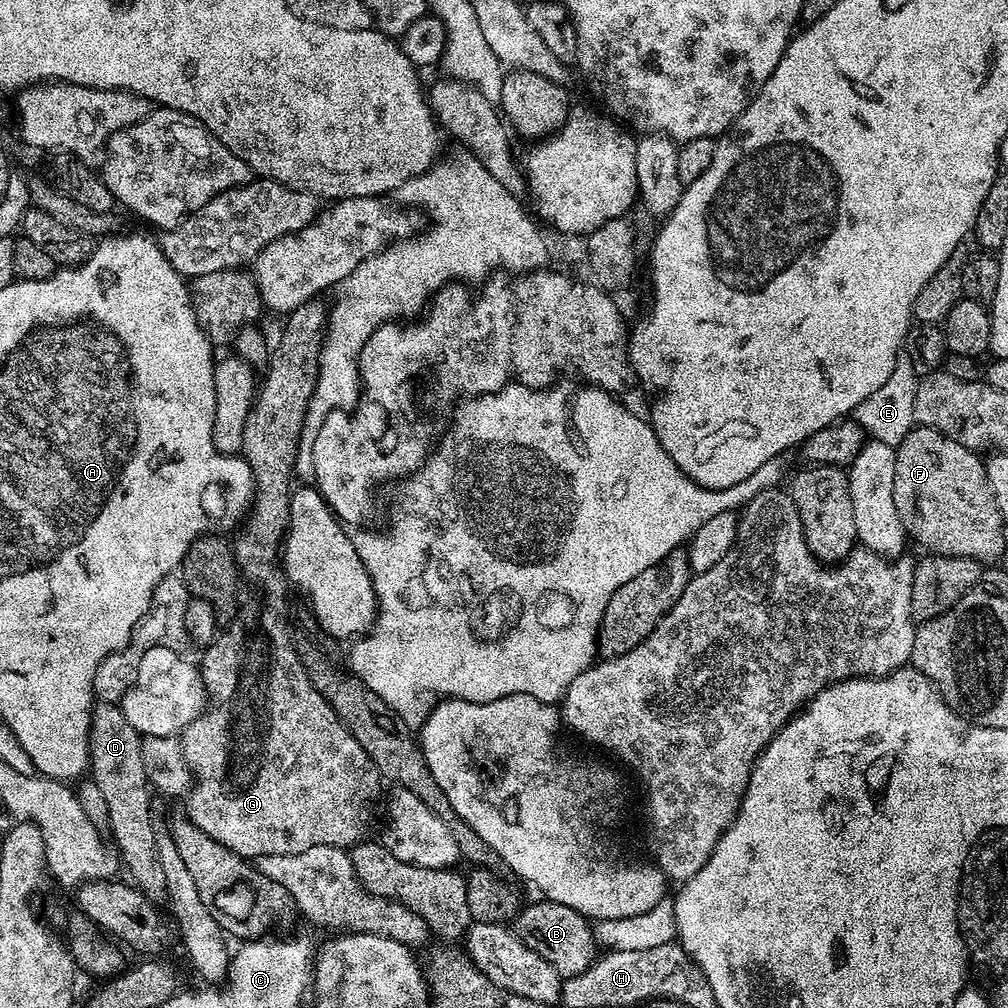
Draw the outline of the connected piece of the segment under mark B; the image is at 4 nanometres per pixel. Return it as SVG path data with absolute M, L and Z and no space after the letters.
M537 899L537 904L525 903L514 921L514 932L522 943L536 951L557 971L567 978L582 974L598 958L598 941L587 916L570 910L553 900Z

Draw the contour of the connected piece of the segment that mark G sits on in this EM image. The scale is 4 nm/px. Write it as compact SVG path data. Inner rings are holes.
M320 298L310 299L302 306L295 308L293 312L287 313L285 320L288 321L285 322L284 329L281 330L276 344L274 340L274 347L271 349L267 365L263 369L263 372L265 371L264 376L262 372L262 379L259 381L258 391L252 402L252 409L246 418L246 426L242 430L240 452L243 455L246 467L252 471L254 495L251 509L243 521L243 523L245 522L244 529L237 534L236 544L234 540L234 559L241 577L245 581L248 579L258 591L264 592L265 604L258 605L253 612L244 612L241 616L234 617L232 625L225 632L223 629L215 640L203 649L204 657L198 660L198 667L204 683L207 707L200 713L198 719L184 728L179 737L182 754L190 766L193 777L192 791L186 797L186 803L188 803L186 818L194 826L198 826L198 830L202 830L207 836L214 838L214 842L226 846L234 854L245 858L259 858L270 854L302 854L302 850L310 850L310 846L330 846L331 844L335 848L347 849L349 846L361 843L367 837L364 835L372 828L372 819L376 816L376 799L380 796L381 786L384 786L380 772L375 768L374 762L370 762L366 750L362 750L362 746L358 746L354 734L350 734L347 726L338 718L338 714L334 714L330 702L326 702L326 698L322 698L322 694L318 694L318 690L314 690L314 686L296 653L293 633L288 633L288 624L284 621L286 581L281 575L282 568L278 563L278 553L281 551L281 541L283 541L290 523L290 497L294 491L292 480L294 481L294 469L300 447L300 431L304 429L304 416L308 413L308 403L318 380L320 351L324 345L328 327L329 309L322 301L323 299Z

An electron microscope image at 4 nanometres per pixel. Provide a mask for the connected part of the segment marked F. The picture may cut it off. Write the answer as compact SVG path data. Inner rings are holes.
M919 426L912 427L900 443L895 447L896 461L894 462L894 506L898 506L898 514L904 523L905 533L916 535L916 540L922 547L928 548L929 553L937 556L965 556L971 560L981 562L996 562L996 559L1004 552L1004 528L1006 522L1000 517L998 510L998 502L994 502L994 494L990 482L986 478L986 470L984 469L984 460L981 459L973 449L962 446L958 442L954 442L954 438L950 438L946 434L942 434L936 428L922 428Z

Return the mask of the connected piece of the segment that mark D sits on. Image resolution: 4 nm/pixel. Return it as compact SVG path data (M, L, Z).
M97 703L92 709L92 733L88 747L90 763L90 780L102 790L102 798L106 798L108 811L108 828L112 832L111 843L118 853L119 859L128 867L131 883L139 888L149 900L156 902L166 890L166 874L162 871L162 862L158 862L157 825L152 825L152 800L148 797L150 785L146 778L146 770L142 766L142 737L130 722L126 722L126 714L119 704Z

